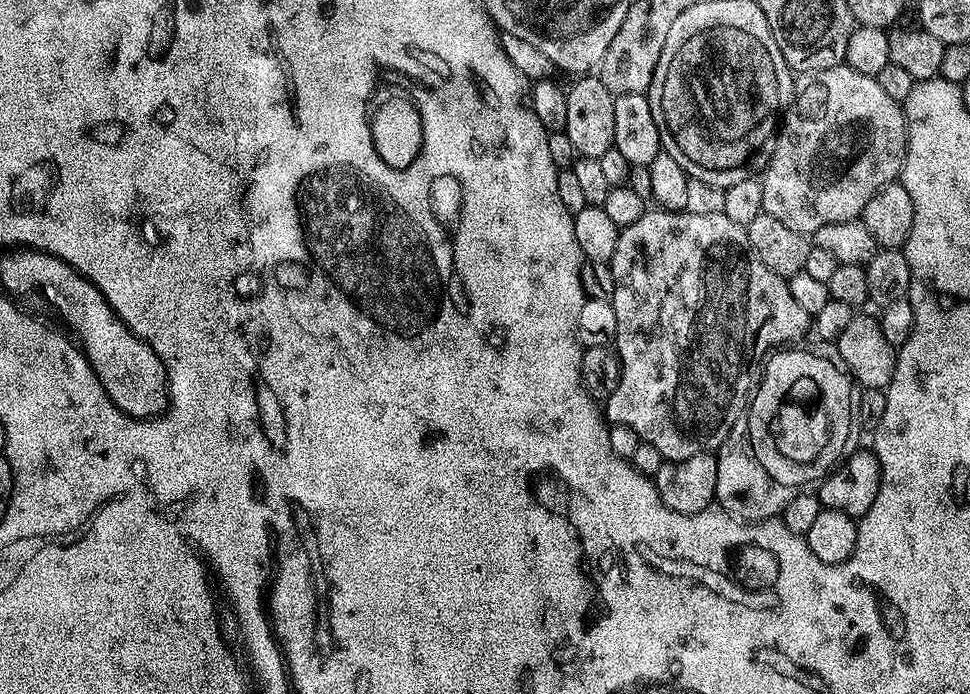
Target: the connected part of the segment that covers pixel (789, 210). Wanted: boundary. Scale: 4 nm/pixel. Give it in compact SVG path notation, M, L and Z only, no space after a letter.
M843 63L817 72L809 80L812 81L800 93L795 93L796 101L789 106L788 113L787 108L783 113L776 145L775 140L771 145L772 157L764 168L764 176L759 177L763 211L790 226L790 230L805 234L830 222L857 219L866 202L899 177L908 149L908 120L901 101L888 97L874 76L858 74L858 70Z

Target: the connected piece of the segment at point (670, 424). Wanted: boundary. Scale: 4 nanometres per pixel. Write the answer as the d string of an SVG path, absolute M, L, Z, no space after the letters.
M685 210L658 211L660 212L645 211L644 216L638 218L638 222L620 229L618 250L614 250L614 258L610 262L614 274L614 294L611 301L614 306L614 319L618 321L614 347L620 356L620 381L618 390L614 390L614 394L606 401L606 416L612 424L630 426L641 440L650 442L650 446L655 446L658 454L662 454L665 461L685 460L699 452L719 449L724 439L730 434L730 430L735 424L741 423L745 415L746 405L749 403L750 393L753 391L754 381L757 379L762 361L773 350L789 342L799 341L796 339L807 328L809 331L810 318L806 310L802 310L802 306L794 302L794 297L788 289L787 279L774 274L774 270L770 270L770 266L763 264L762 258L754 254L748 241L748 229L745 225L730 222L730 218L726 218L723 212L694 214Z

